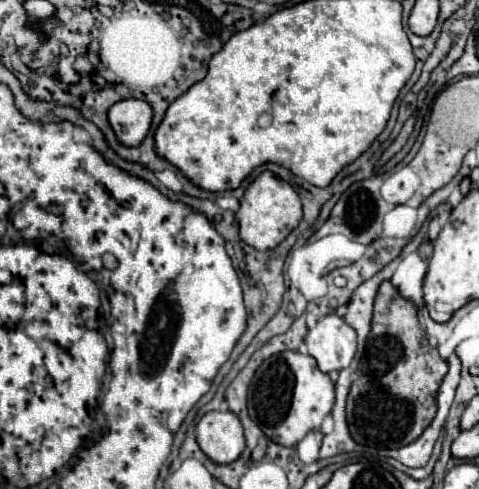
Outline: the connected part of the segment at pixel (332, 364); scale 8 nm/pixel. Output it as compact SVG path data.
M328 314L304 338L308 354L324 374L344 370L356 354L356 332L340 316Z

